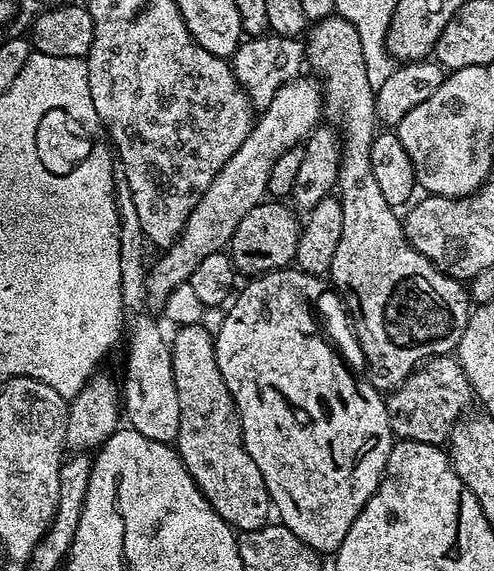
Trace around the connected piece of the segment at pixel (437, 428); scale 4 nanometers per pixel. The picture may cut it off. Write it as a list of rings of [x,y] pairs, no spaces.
[[[439,354],[437,358],[423,362],[403,380],[398,389],[389,391],[386,411],[395,439],[442,446],[449,439],[458,419],[469,411],[466,409],[470,402],[472,391],[457,357]]]

